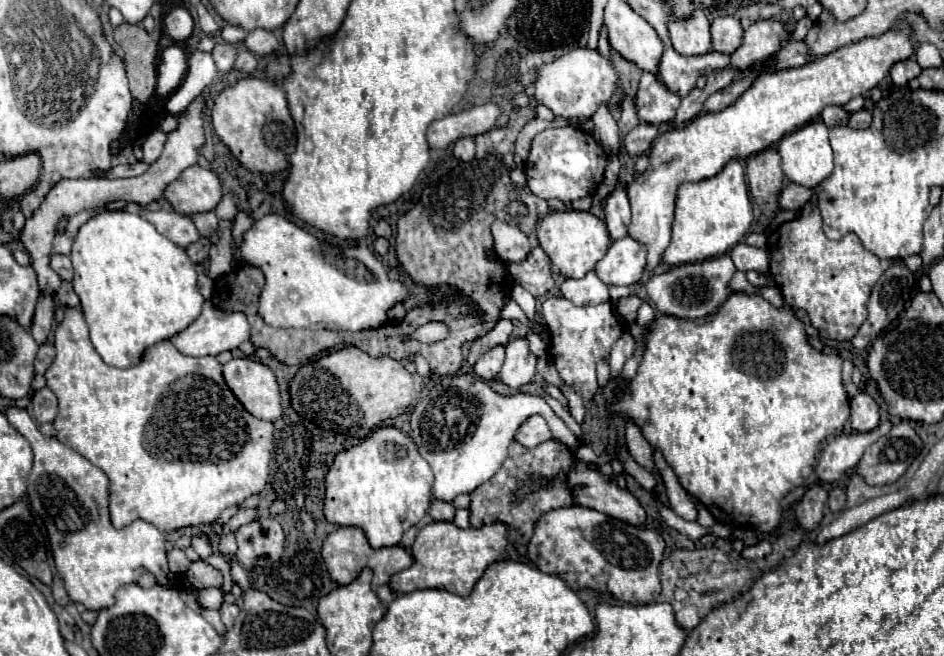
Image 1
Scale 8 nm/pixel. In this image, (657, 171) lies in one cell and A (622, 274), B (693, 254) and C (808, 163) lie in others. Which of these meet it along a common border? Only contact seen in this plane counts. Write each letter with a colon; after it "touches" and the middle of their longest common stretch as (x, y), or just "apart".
A: touches (644, 245)
B: touches (676, 198)
C: touches (794, 130)

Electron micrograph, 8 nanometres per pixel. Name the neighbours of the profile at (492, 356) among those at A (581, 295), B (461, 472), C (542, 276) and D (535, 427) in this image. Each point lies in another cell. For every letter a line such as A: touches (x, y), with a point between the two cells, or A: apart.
A: apart
B: touches (479, 377)
C: apart
D: apart

